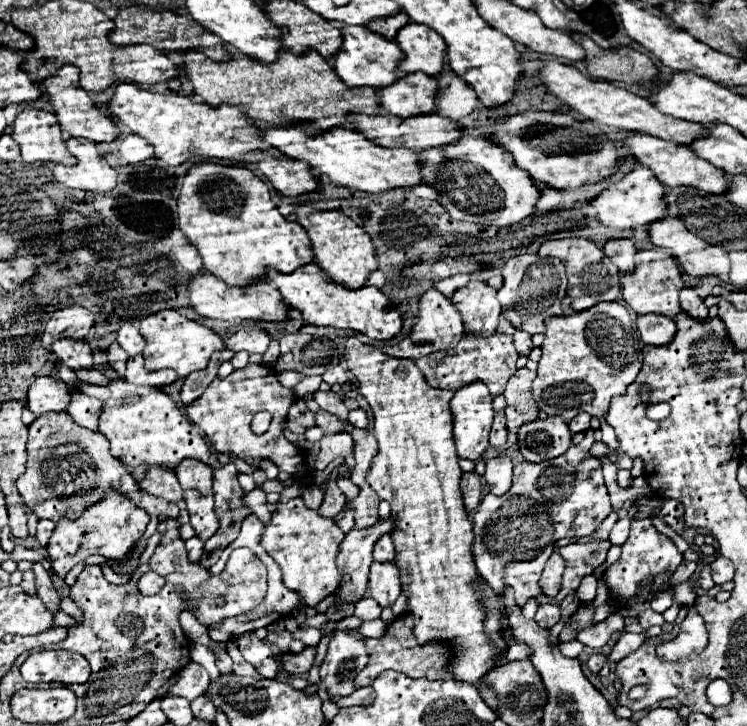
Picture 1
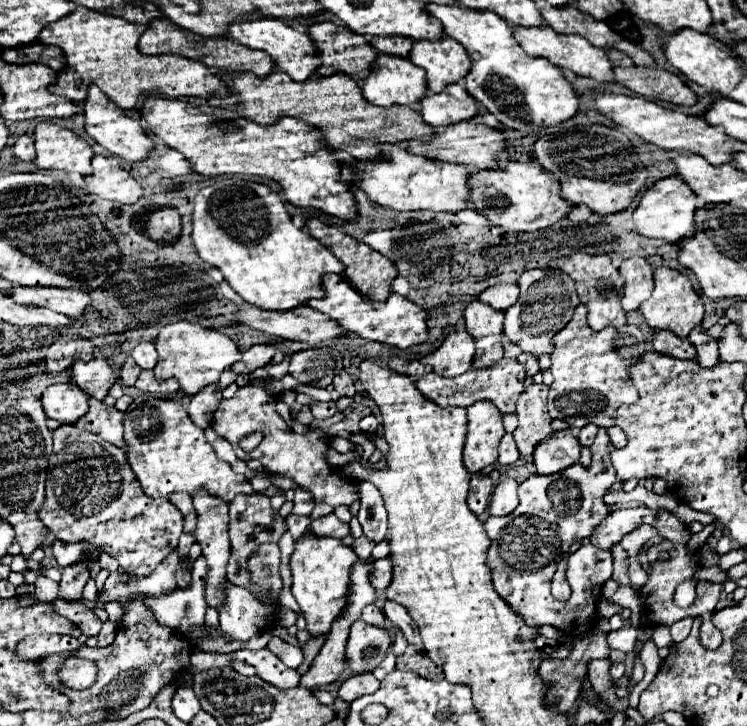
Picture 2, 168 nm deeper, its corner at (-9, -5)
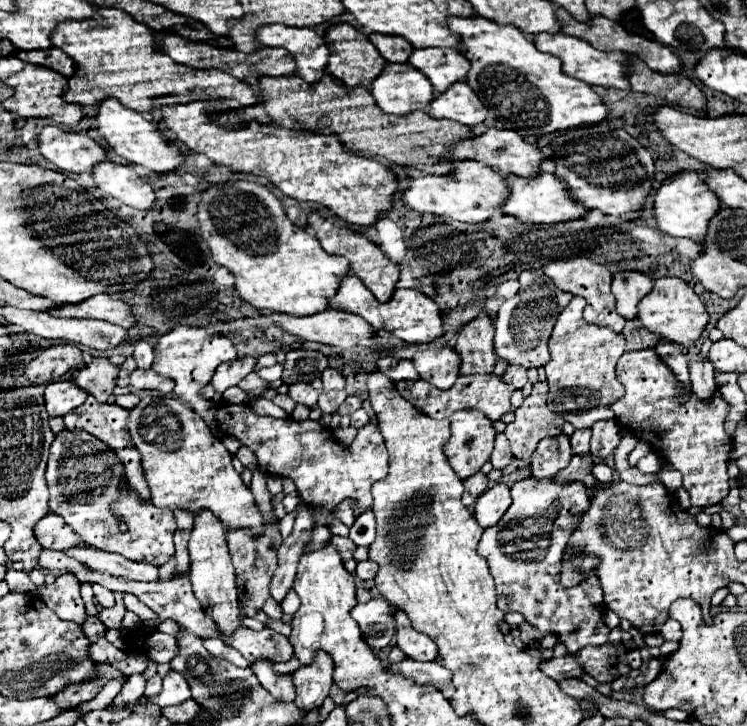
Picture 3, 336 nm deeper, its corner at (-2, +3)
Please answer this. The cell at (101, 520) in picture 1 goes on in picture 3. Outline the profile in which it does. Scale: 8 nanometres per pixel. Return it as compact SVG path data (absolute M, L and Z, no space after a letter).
M64 573L52 585L40 585L38 597L64 621L74 621L76 625L84 625L86 609L80 597L80 583L74 575Z

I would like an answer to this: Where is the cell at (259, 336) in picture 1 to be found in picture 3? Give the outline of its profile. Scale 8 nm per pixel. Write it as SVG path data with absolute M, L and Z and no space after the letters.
M244 357L244 359L236 359L230 363L222 363L222 367L218 367L218 371L214 373L210 385L214 387L216 393L224 393L226 389L238 385L256 365L254 357Z

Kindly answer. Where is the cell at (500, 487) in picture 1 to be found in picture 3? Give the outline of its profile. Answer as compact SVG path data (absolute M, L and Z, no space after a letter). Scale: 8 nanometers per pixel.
M496 483L492 489L480 495L474 505L474 517L478 525L484 529L496 525L502 519L502 515L508 511L510 503L512 503L510 489L504 483Z

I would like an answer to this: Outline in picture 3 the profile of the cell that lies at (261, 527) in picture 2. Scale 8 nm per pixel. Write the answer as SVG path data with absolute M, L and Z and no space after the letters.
M278 523L274 525L266 525L264 527L264 535L262 539L250 539L250 531L230 531L228 533L228 549L230 549L230 557L236 569L236 585L238 585L238 601L242 605L250 605L250 607L262 607L262 603L270 597L268 587L270 587L270 579L276 571L278 559L276 559L276 551L282 545L282 537L278 531Z

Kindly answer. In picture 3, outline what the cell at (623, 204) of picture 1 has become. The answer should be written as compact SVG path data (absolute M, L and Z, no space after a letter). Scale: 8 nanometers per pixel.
M682 171L670 177L656 193L656 205L654 205L656 227L670 237L688 237L696 243L702 243L708 233L708 223L718 211L720 211L720 199L710 191L700 173Z

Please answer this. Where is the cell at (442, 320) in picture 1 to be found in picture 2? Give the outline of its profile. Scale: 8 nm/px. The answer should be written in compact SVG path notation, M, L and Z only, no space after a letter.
M461 329L449 333L435 351L421 357L421 363L431 365L433 371L445 377L453 377L465 373L471 367L473 355L475 355L475 339L467 333L467 329Z

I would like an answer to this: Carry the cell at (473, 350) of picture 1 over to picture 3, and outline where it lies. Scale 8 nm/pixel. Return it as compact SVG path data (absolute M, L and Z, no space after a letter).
M460 375L450 391L438 391L436 387L430 387L430 383L422 381L422 379L414 381L414 383L398 381L396 389L406 401L410 401L418 411L422 411L428 417L444 419L444 417L450 417L454 411L460 411L460 409L476 409L482 415L486 415L490 421L498 421L502 415L508 413L510 397L514 393L512 385L506 385L496 375Z

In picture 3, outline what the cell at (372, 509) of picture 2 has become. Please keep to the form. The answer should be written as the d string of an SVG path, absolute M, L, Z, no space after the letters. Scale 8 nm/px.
M366 511L366 513L362 513L362 517L358 517L354 521L348 537L354 541L354 545L370 545L374 541L374 529L376 529L374 513Z

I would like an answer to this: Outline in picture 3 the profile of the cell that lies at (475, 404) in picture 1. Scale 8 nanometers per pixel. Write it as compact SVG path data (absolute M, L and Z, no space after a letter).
M456 411L450 415L450 429L452 435L444 443L444 453L458 479L468 479L490 459L496 435L492 421L478 411Z

